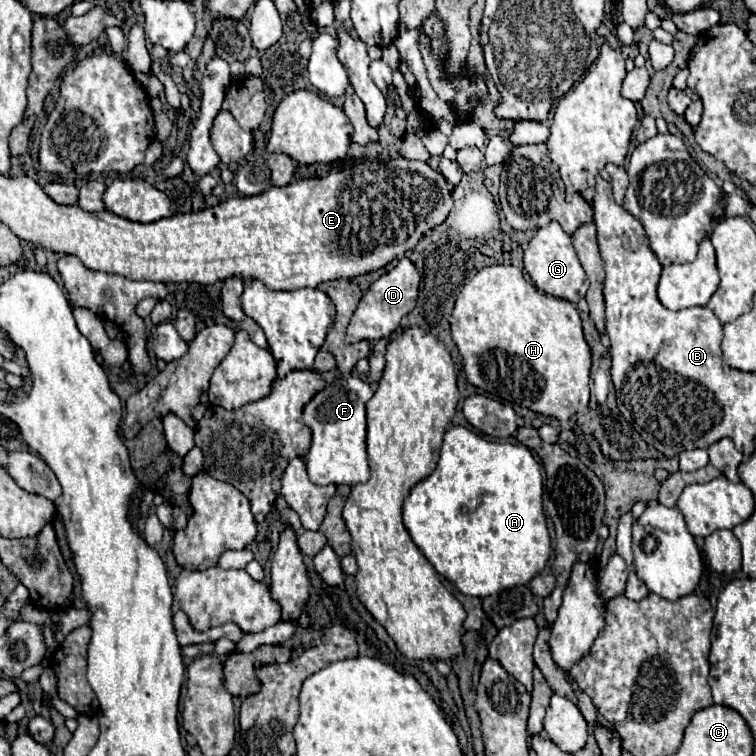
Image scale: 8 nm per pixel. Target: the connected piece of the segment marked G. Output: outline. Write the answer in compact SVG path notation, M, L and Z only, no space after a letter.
M550 222L548 226L536 230L534 238L530 240L528 248L524 250L524 268L530 274L534 286L550 296L576 304L580 298L584 298L584 294L588 290L588 278L576 256L574 246L572 246L572 238L556 222Z

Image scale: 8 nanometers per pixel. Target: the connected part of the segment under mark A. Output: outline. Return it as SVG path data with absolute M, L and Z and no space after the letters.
M452 426L444 434L436 470L412 486L410 494L404 498L404 526L436 572L454 582L466 596L484 598L504 588L528 584L544 570L552 552L542 510L541 471L541 465L523 444L484 440L468 428Z

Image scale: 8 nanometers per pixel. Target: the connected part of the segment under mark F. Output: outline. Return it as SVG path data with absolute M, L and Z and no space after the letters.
M346 376L332 378L326 388L316 392L312 400L304 406L304 424L312 430L312 442L304 456L308 478L318 486L328 484L360 484L370 476L368 456L366 456L366 402L372 398L372 388L368 382Z

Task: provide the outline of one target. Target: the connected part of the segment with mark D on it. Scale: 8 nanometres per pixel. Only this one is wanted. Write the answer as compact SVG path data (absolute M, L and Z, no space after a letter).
M400 258L400 262L386 274L382 274L378 280L370 284L370 288L360 298L360 304L348 324L346 342L360 342L360 340L380 340L388 338L398 326L402 316L406 316L418 298L418 286L420 286L420 274L416 266L408 258Z

